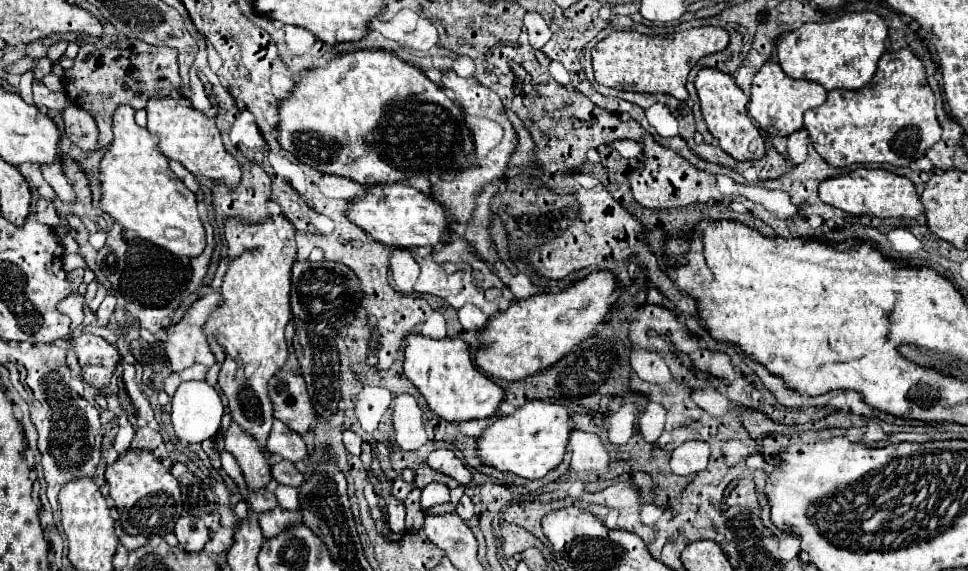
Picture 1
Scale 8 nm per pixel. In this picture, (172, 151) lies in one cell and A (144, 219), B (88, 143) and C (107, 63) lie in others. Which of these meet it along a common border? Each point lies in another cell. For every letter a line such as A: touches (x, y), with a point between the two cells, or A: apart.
A: touches (156, 144)
B: apart
C: touches (159, 96)

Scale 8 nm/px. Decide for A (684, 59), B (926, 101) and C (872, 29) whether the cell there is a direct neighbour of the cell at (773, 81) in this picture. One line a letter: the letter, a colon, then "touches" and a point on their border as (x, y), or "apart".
A: apart
B: touches (813, 108)
C: touches (799, 78)

